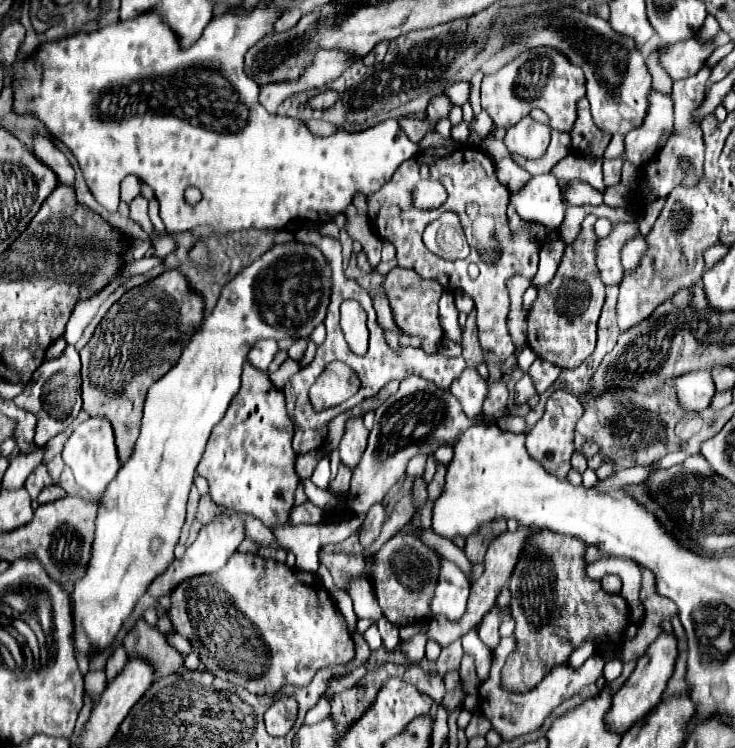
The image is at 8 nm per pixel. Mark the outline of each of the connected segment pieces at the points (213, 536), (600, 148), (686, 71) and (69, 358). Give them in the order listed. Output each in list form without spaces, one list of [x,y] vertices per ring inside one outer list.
[[[220,515],[214,519],[214,523],[204,525],[198,539],[186,549],[184,557],[174,561],[168,571],[164,575],[160,575],[160,579],[156,579],[156,583],[152,583],[152,587],[148,589],[148,595],[154,597],[156,601],[160,601],[162,597],[170,595],[184,579],[190,577],[198,577],[198,575],[206,575],[206,573],[216,573],[220,567],[224,567],[224,563],[228,561],[228,557],[238,549],[240,541],[244,539],[244,523],[238,517],[226,517]]]
[[[588,99],[578,101],[578,117],[570,131],[572,137],[572,151],[588,157],[604,157],[604,151],[610,143],[610,135],[604,135],[598,131],[598,127],[592,123],[592,115],[588,111]]]
[[[688,39],[666,49],[666,53],[662,55],[662,65],[674,81],[684,79],[696,75],[696,71],[700,71],[700,67],[706,63],[706,59],[716,47],[718,47],[716,39],[704,43],[696,39]]]
[[[66,345],[64,353],[56,359],[44,361],[32,375],[32,379],[26,383],[24,391],[14,397],[14,403],[18,407],[24,407],[32,411],[38,417],[38,427],[36,427],[36,445],[44,445],[48,439],[52,439],[56,433],[66,431],[68,425],[76,419],[78,411],[82,409],[82,397],[80,397],[80,355],[74,349],[74,345]]]

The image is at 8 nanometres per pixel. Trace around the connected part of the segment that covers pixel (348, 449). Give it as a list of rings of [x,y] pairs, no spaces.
[[[362,415],[352,417],[346,423],[346,431],[344,431],[342,441],[340,441],[342,463],[346,463],[348,467],[356,467],[356,463],[360,461],[360,455],[366,447],[366,439],[368,439],[368,429],[362,423]]]

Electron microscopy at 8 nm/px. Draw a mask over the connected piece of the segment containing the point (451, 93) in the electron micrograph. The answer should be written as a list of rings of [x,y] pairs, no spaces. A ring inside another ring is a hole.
[[[454,83],[446,89],[446,95],[452,99],[454,105],[464,105],[470,99],[470,83]]]

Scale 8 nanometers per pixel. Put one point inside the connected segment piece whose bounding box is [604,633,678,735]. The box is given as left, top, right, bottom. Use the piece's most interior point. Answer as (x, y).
(639, 695)

